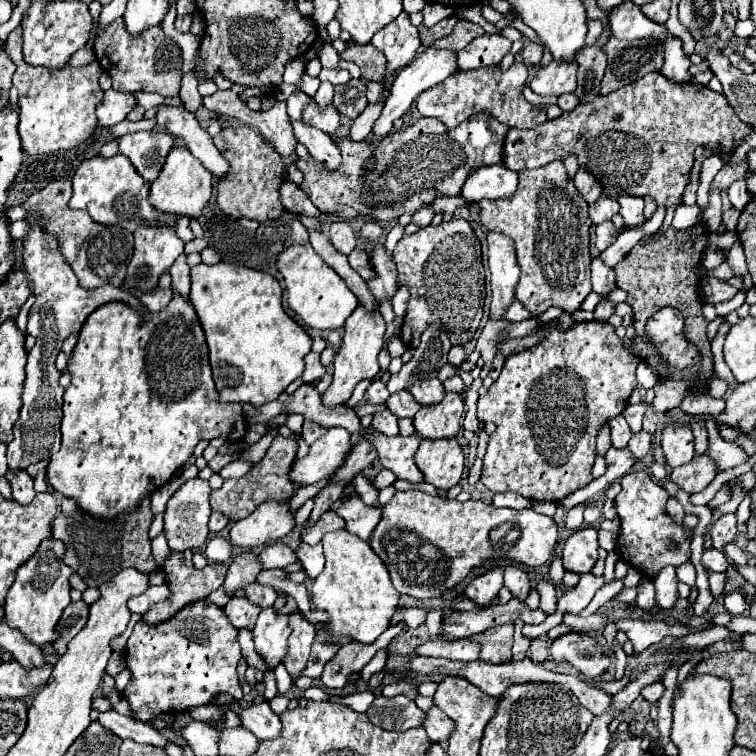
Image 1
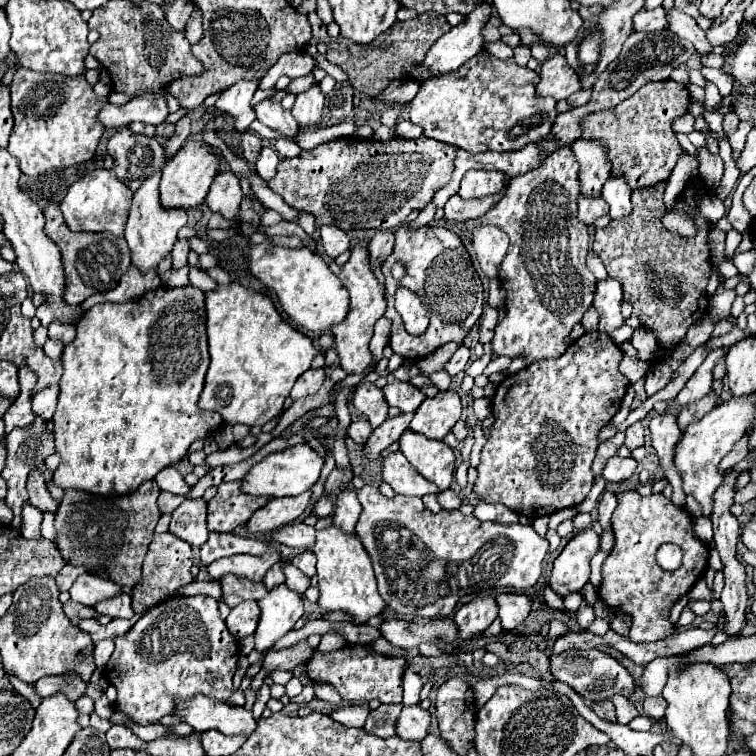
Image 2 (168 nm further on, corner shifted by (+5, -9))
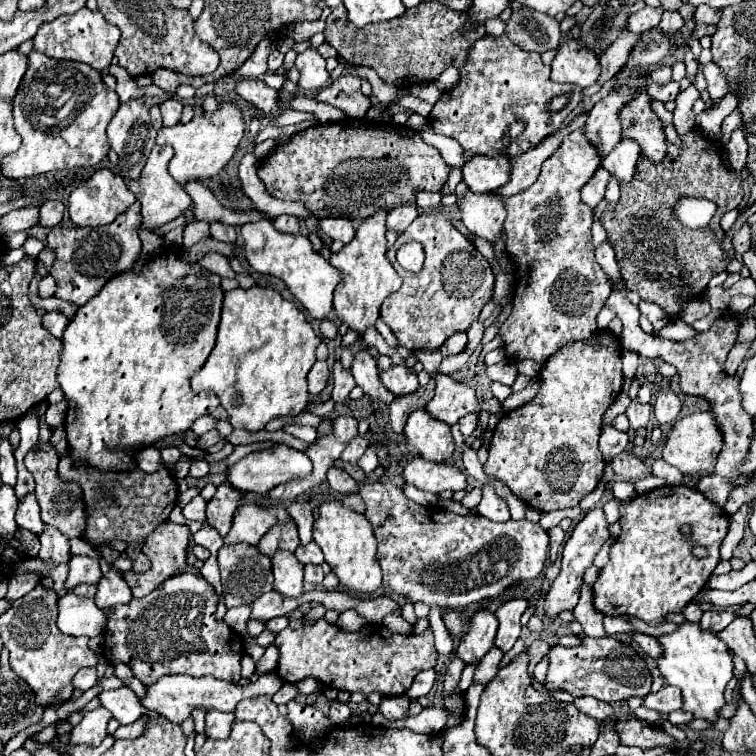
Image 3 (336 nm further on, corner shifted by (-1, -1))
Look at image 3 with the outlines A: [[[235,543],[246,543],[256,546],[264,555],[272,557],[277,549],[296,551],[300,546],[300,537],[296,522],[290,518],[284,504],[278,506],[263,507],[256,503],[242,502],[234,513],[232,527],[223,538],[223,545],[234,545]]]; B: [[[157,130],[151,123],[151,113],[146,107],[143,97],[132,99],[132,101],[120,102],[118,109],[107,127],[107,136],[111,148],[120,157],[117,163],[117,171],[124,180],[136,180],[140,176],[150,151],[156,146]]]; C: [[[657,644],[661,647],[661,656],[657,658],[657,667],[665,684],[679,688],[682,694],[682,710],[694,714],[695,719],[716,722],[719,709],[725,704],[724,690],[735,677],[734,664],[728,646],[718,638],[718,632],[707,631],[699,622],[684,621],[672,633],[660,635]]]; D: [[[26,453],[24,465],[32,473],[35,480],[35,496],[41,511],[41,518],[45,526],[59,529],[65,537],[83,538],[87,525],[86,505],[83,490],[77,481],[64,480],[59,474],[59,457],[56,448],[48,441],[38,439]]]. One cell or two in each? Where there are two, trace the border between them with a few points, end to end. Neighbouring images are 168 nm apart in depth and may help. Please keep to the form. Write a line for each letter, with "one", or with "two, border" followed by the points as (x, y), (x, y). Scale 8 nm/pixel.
A: two, border (290, 519), (274, 524), (259, 539), (256, 545)
B: one
C: one
D: one

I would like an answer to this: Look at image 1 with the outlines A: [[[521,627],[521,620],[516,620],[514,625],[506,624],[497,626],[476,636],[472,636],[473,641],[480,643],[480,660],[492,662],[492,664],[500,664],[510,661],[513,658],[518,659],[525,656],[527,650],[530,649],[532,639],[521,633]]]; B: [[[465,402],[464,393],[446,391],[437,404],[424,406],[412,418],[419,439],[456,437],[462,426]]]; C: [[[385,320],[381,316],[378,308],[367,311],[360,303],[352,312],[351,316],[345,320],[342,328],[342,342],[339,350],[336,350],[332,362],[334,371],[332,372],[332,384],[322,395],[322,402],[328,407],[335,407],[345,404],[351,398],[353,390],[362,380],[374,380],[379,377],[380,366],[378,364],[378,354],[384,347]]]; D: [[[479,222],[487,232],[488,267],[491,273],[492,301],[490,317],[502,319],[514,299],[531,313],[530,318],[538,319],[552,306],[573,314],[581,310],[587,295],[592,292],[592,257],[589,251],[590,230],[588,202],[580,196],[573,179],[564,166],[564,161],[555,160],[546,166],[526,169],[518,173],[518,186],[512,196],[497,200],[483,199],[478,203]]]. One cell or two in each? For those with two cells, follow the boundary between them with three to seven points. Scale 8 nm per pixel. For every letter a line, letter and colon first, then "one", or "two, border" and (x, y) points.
A: two, border (514, 625), (512, 628), (513, 643), (510, 647), (512, 658)
B: one
C: one
D: two, border (488, 230), (506, 233), (514, 243), (520, 272), (514, 286), (514, 298)

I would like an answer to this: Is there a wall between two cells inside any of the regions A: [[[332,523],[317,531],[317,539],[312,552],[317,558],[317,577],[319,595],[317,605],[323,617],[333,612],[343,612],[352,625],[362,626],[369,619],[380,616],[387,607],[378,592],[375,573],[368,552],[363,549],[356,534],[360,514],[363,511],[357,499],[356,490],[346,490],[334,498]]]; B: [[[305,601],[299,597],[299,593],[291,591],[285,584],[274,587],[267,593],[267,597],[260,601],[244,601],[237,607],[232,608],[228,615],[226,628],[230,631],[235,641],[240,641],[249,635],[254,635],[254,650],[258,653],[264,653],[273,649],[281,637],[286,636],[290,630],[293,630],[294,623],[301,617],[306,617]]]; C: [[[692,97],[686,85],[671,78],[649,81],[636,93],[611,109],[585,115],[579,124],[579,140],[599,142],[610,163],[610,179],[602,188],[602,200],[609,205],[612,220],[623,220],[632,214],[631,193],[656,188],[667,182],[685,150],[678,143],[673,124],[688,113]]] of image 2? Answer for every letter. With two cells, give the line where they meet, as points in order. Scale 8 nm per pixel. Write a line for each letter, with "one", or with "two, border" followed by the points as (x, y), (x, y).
A: two, border (332, 524), (335, 524), (348, 534), (355, 534)
B: two, border (257, 601), (259, 613), (253, 634)
C: two, border (611, 176), (622, 177), (632, 191)

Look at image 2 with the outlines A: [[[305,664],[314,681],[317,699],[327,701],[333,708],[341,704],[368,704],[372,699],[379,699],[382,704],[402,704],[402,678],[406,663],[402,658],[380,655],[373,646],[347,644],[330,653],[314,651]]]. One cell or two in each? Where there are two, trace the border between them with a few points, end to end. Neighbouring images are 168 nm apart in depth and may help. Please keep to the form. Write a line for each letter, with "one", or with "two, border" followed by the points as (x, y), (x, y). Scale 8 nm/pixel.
A: two, border (314, 681), (325, 680), (328, 682), (335, 689), (343, 703)

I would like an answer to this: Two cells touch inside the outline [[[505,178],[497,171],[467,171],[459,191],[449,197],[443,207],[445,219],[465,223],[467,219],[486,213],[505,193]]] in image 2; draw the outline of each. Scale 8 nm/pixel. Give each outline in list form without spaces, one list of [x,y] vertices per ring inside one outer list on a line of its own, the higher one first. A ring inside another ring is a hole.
[[[470,170],[464,174],[457,194],[465,200],[497,196],[505,190],[505,176],[497,171]]]
[[[505,190],[497,194],[497,196],[482,197],[481,199],[465,200],[460,198],[458,194],[449,197],[445,203],[443,210],[445,211],[445,219],[450,222],[463,222],[481,216],[490,210],[491,206],[501,200]]]

